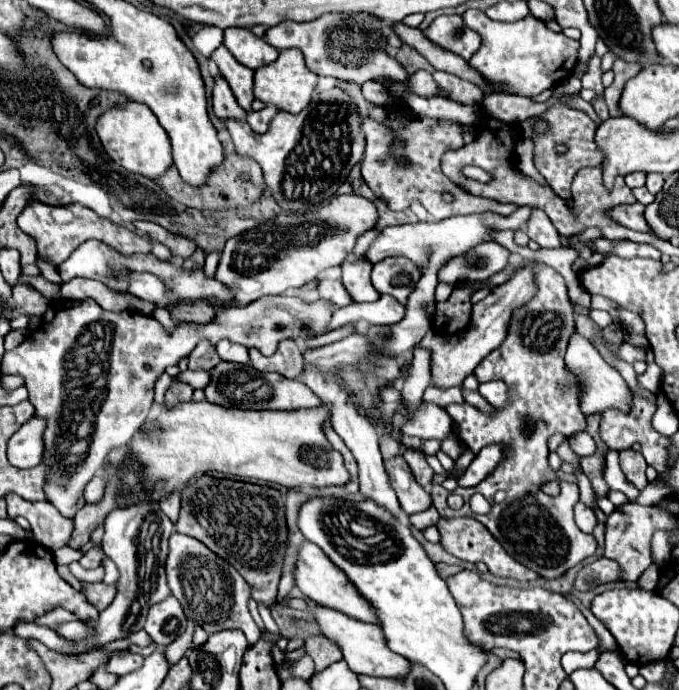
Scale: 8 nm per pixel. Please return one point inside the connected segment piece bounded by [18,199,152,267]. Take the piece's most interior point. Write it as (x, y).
(58, 230)

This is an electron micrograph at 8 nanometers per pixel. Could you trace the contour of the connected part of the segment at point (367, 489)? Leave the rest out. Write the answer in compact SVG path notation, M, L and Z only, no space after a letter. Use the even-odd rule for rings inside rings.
M310 363L304 365L304 371L300 375L300 381L306 383L324 403L332 403L332 429L342 437L342 441L346 443L346 447L352 451L352 455L356 457L358 461L358 483L360 483L360 495L364 499L370 499L374 503L378 503L380 507L384 507L392 517L398 519L398 515L402 515L402 509L400 509L400 503L396 499L396 493L392 491L390 487L390 479L388 479L388 473L384 471L384 461L382 461L382 455L378 451L378 439L380 439L380 433L378 429L366 419L362 417L350 403L348 403L348 393L340 391L340 387L336 387L336 383L332 381L324 381L322 377L322 371Z

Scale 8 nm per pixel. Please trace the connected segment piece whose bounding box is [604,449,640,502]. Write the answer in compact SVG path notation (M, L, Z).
M609 450L606 456L606 469L604 480L610 490L623 492L630 502L635 502L640 492L631 485L623 474L619 465L619 453L616 450Z

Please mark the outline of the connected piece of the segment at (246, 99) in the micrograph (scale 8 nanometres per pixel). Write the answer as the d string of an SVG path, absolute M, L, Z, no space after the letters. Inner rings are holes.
M220 45L212 55L210 55L210 61L214 61L218 65L218 71L220 75L228 81L232 93L236 95L236 101L240 107L244 107L246 111L252 111L250 109L250 103L254 101L254 95L252 95L252 79L254 79L254 71L240 65L232 55L230 51Z

